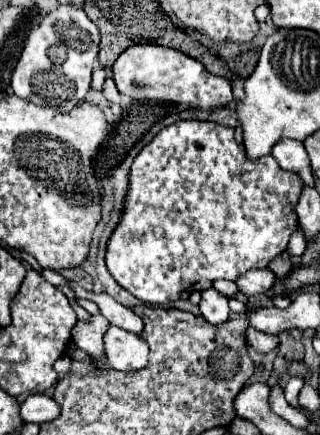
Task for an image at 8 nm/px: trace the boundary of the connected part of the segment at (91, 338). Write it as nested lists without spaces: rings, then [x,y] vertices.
[[[100,314],[100,316],[92,316],[92,320],[86,322],[78,322],[72,330],[72,340],[78,348],[86,350],[94,360],[104,358],[104,334],[108,330],[110,322]]]

